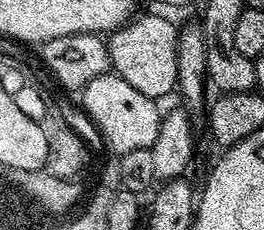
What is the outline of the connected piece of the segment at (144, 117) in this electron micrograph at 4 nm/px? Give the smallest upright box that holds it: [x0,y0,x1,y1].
[81,71,161,155]

